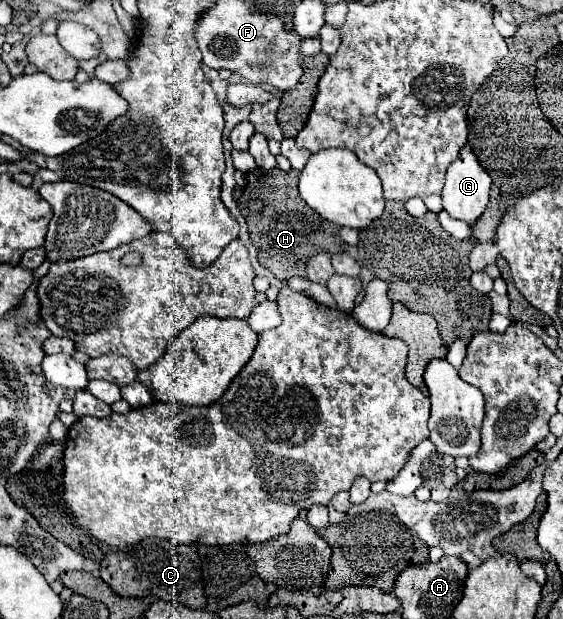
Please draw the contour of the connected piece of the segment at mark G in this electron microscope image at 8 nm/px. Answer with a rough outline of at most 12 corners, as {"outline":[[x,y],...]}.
{"outline":[[469,144],[449,166],[443,208],[469,226],[489,202],[491,176]]}

